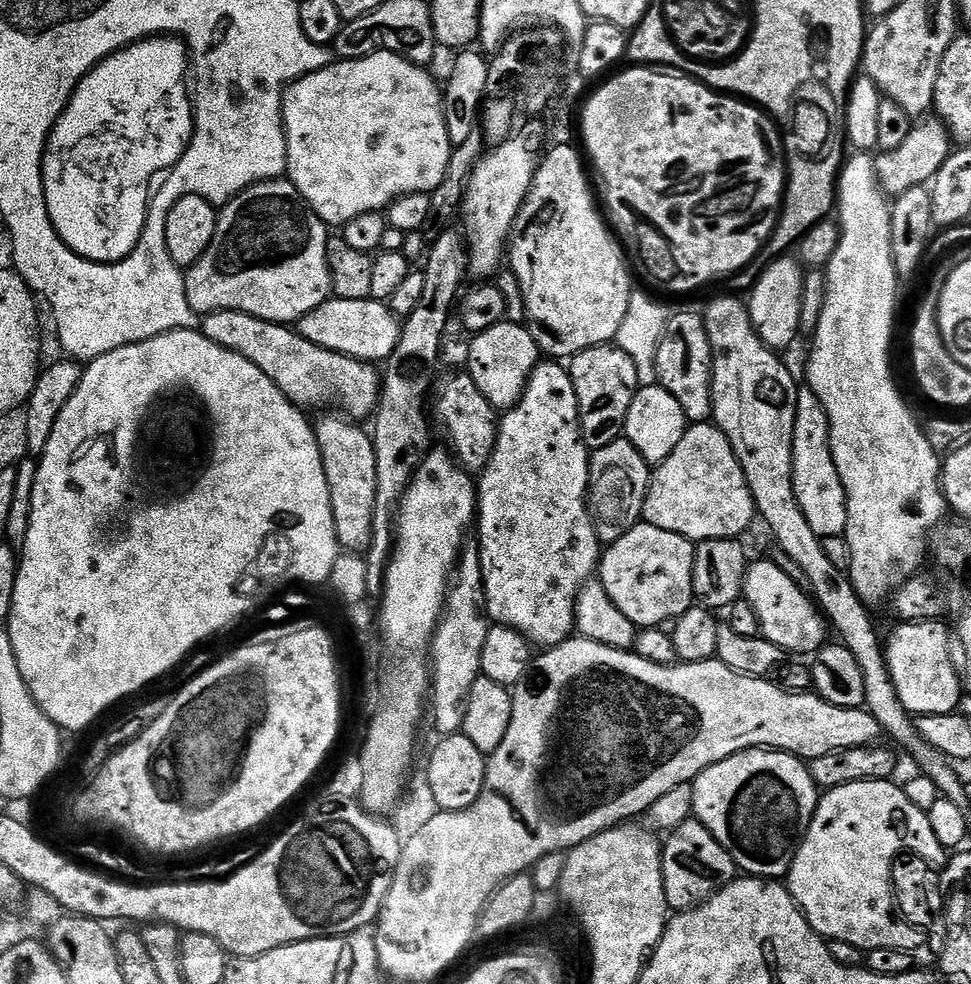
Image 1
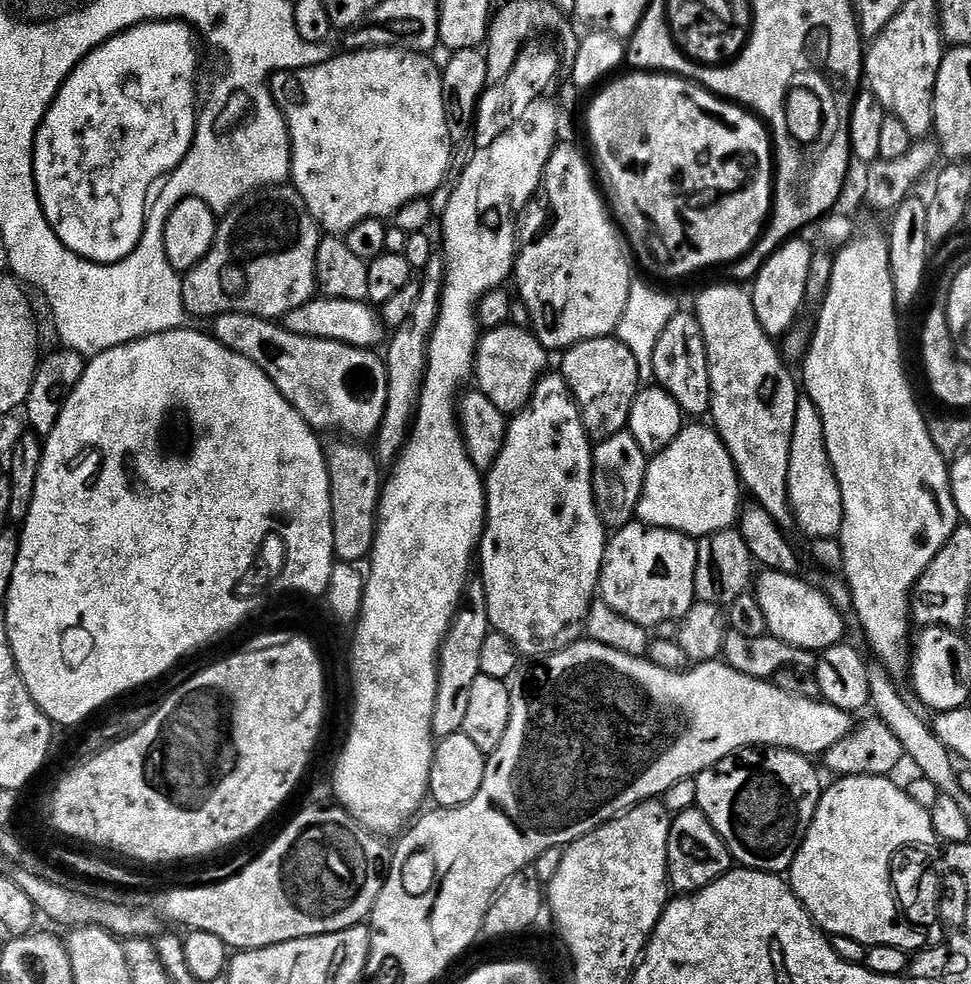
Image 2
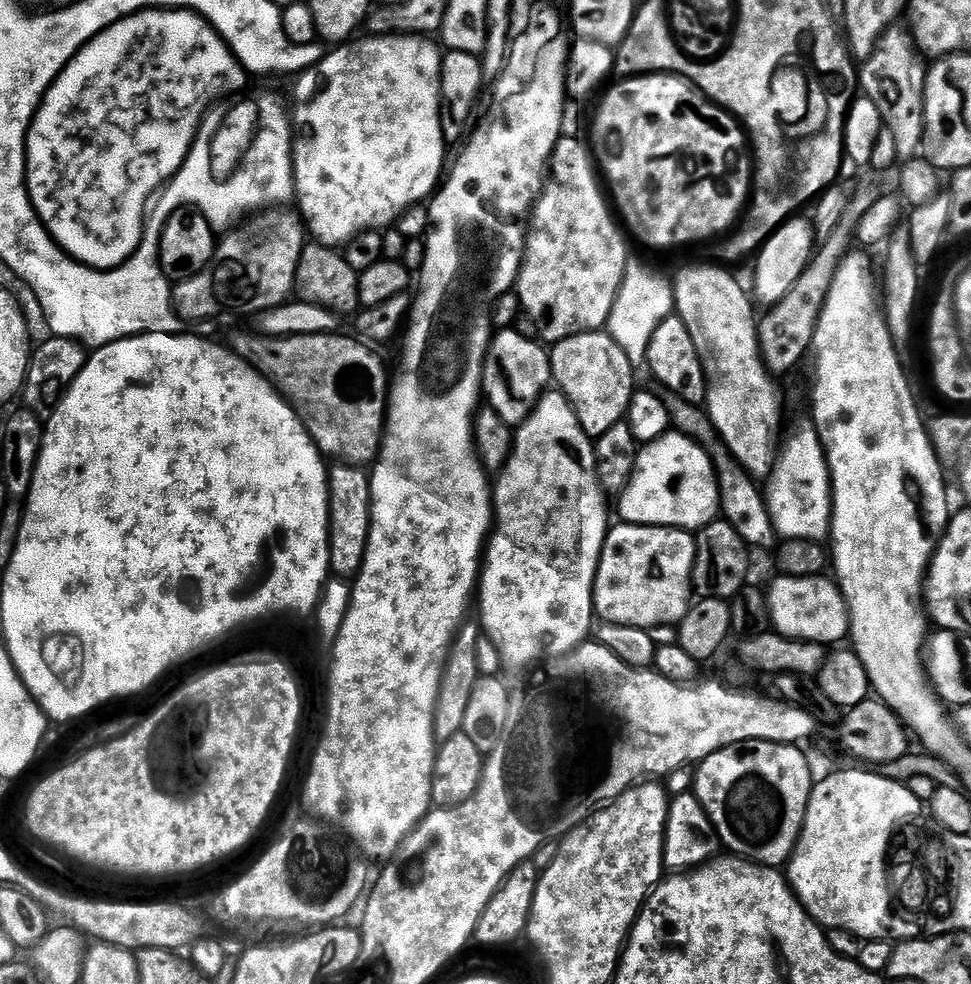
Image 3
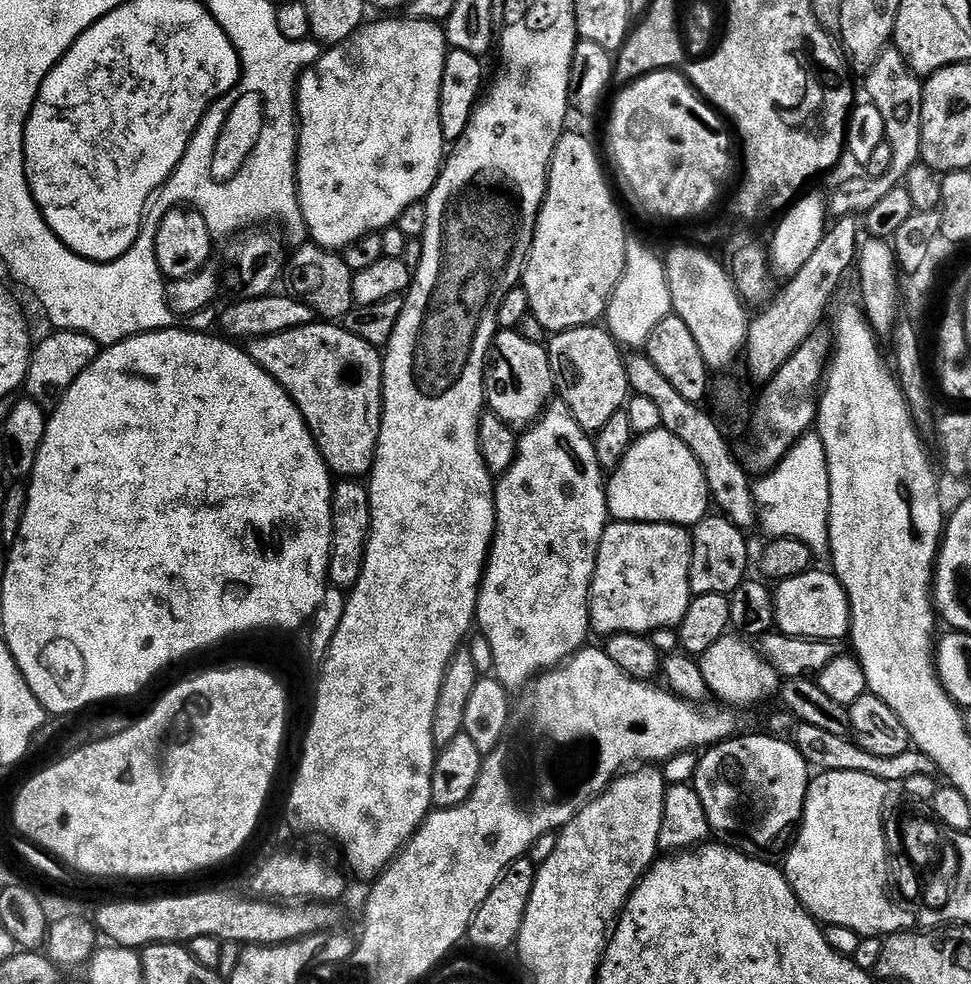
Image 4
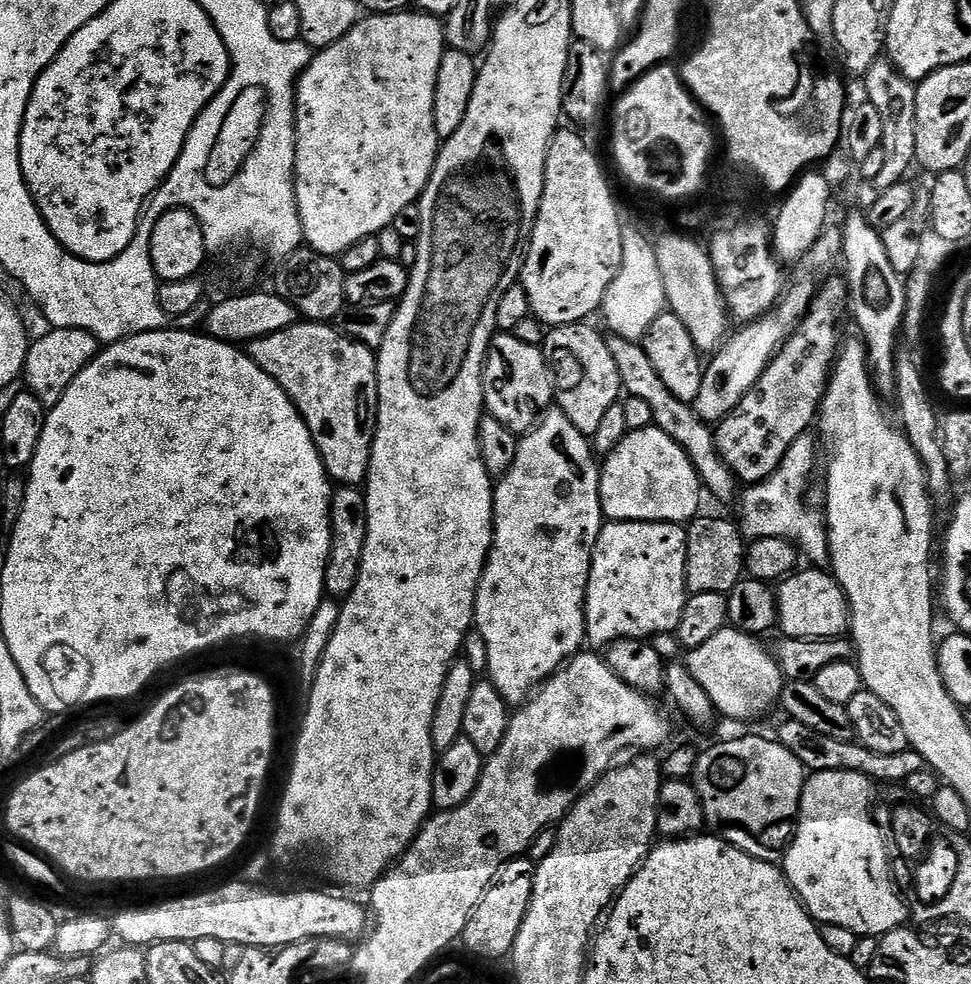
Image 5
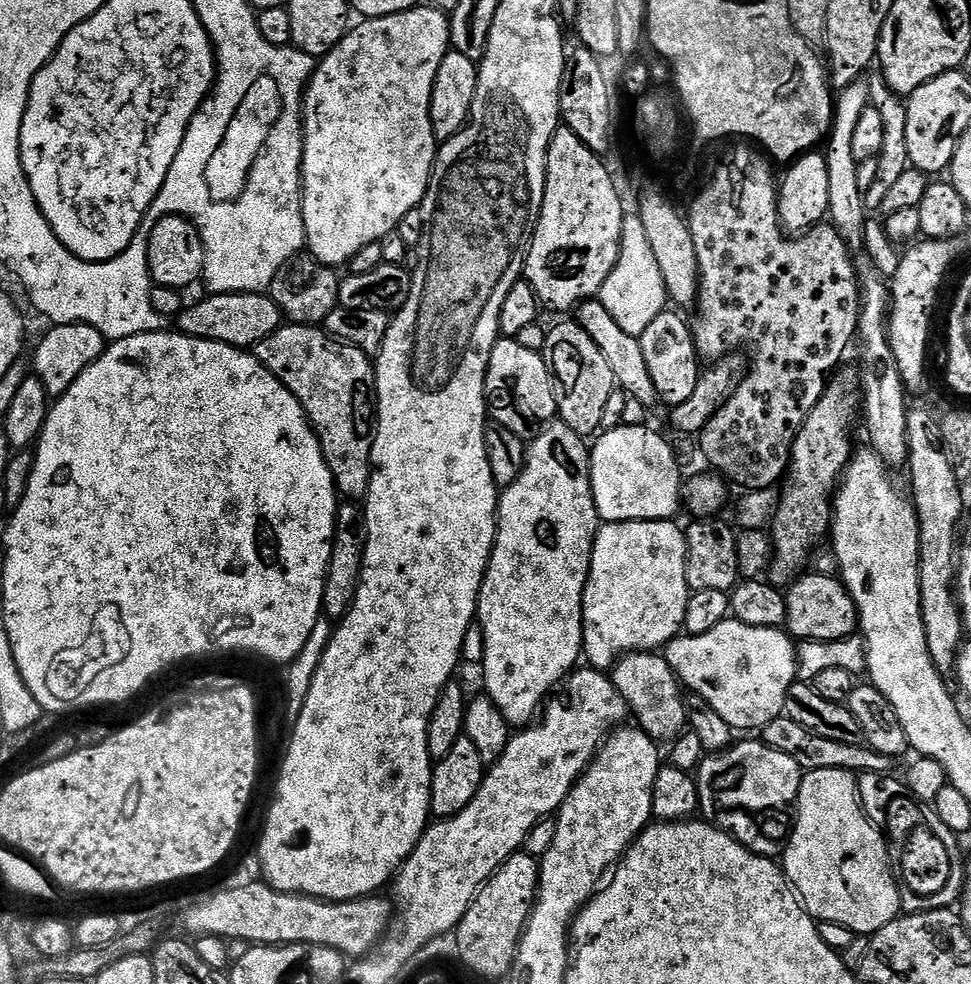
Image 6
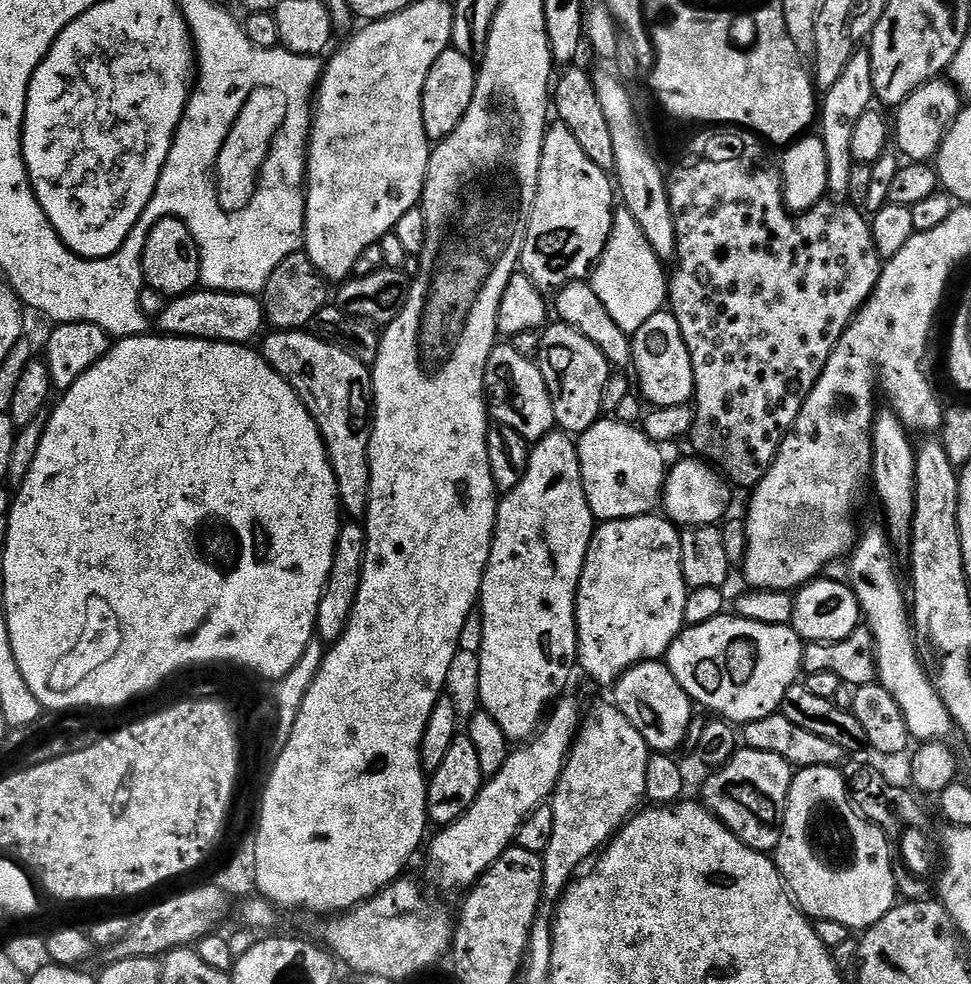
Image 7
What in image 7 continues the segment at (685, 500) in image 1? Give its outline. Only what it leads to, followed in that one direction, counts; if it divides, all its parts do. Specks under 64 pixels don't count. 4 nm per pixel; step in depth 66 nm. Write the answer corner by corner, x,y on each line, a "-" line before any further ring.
601,418
596,421
594,426
590,426
590,430
579,433
576,440
576,453
578,454
578,462
580,463
580,469
582,470
582,486
584,487
584,493
586,494
586,502
590,502
590,510
593,517
597,521
607,522
609,520
629,520
635,516
647,516
653,511
652,508
661,503
662,493
664,490
664,478
666,475
666,463
664,464
664,456
662,453
661,445
652,441
647,434
641,430
635,424
623,424
621,420
615,418

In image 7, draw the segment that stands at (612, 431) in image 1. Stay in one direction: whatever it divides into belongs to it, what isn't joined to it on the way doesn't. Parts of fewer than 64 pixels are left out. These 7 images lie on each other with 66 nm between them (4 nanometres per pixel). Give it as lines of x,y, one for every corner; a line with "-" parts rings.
553,323
543,329
540,338
538,363
550,390
556,428
565,434
590,430
602,416
602,390
605,390
610,375
610,363
599,346
570,325

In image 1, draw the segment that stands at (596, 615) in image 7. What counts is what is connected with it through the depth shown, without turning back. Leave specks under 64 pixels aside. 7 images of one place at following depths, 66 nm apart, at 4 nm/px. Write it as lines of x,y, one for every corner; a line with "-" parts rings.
647,522
635,524
626,534
622,534
622,538
618,538
618,542
607,545
603,549
598,565
598,582
606,586
606,592
610,594
610,600
618,606
618,610
622,610
622,614
626,614
626,618
630,618
630,622
636,624
637,629
642,628
658,628
659,623
665,621
666,618
679,618
682,614
686,614
688,608
693,607
694,597
692,594
692,567
694,566
694,554
696,553
693,541
686,539
682,534
674,534
670,530
662,530
658,526

